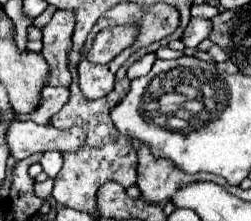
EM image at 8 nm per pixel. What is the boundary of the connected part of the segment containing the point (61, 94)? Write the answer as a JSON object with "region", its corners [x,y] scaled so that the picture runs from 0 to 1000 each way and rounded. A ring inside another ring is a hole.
{"region":[[[175,389],[167,416],[159,416],[151,489],[120,516],[64,516],[64,543],[127,543],[143,561],[191,561],[199,534],[231,507],[231,489],[247,489],[263,471],[271,425],[279,425],[271,398]]]}

